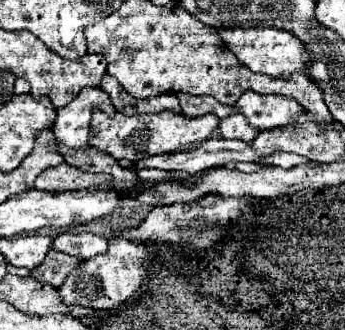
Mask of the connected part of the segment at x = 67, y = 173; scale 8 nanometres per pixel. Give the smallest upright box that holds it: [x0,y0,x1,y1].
[37,163,113,193]

